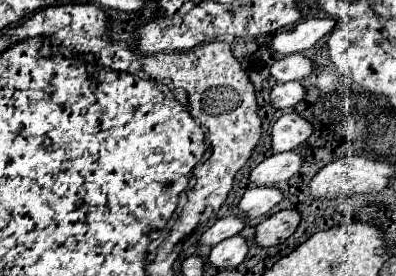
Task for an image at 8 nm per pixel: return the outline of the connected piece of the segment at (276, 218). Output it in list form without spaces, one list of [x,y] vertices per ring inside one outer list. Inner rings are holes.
[[[279,211],[261,221],[255,229],[255,243],[261,247],[273,247],[289,239],[299,225],[297,211]]]

